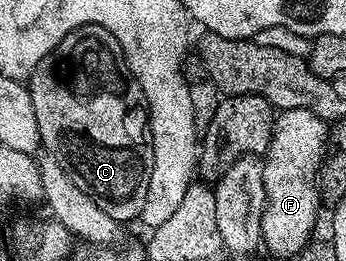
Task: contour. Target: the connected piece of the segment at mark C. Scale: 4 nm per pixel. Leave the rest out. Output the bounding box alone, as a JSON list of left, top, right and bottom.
[28,26,154,224]

